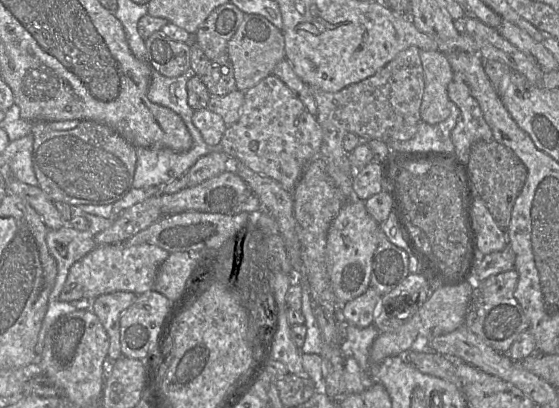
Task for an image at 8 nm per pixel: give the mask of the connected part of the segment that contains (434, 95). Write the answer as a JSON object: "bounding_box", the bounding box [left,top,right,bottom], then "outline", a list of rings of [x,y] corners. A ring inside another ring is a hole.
{"bounding_box":[419,51,454,125],"outline":[[[419,51],[424,71],[424,92],[420,106],[421,120],[436,125],[450,115],[447,88],[452,81],[454,72],[440,51]]]}

